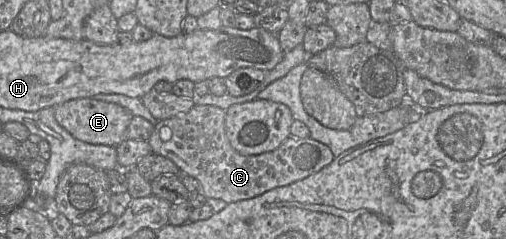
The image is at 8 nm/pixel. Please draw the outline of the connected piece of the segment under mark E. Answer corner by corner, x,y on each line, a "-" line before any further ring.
80,98
52,106
55,119
74,138
90,144
117,147
127,140
127,129
133,118
131,112
114,103
96,100
94,98

